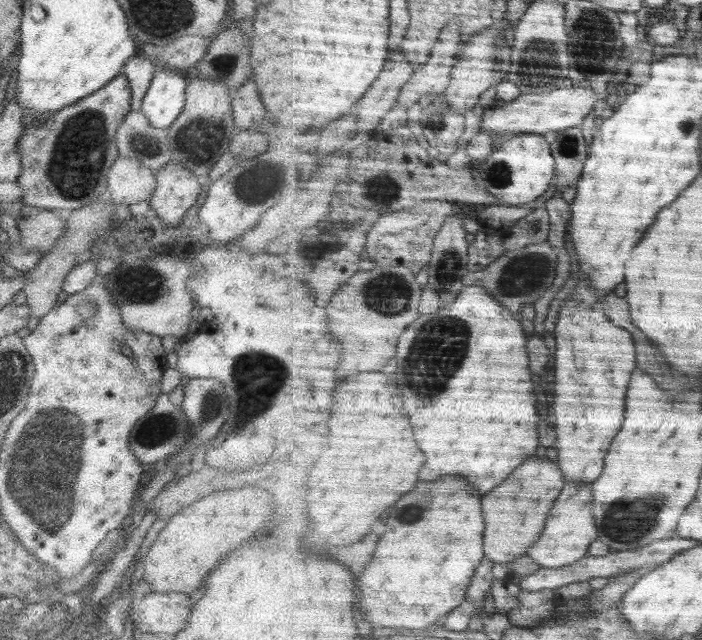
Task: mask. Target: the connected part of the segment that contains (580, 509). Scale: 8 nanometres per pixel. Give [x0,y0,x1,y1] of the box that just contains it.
[529,482,601,568]

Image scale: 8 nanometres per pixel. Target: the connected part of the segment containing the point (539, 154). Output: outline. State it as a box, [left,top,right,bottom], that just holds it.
[475,133,557,205]

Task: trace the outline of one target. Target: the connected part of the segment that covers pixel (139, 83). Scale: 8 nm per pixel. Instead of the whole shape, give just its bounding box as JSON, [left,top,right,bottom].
[122,58,156,110]

